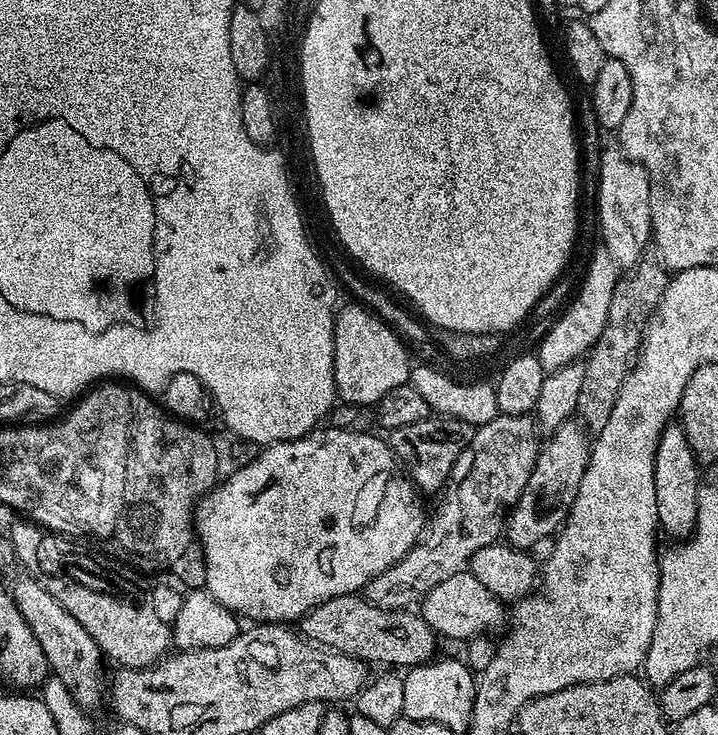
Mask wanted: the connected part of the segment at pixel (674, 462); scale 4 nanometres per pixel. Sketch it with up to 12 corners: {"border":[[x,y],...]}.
{"border":[[679,423],[654,454],[659,531],[684,542],[698,518],[701,465]]}

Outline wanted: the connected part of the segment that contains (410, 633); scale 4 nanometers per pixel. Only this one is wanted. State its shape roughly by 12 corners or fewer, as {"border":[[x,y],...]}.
{"border":[[360,594],[304,615],[305,640],[396,670],[427,664],[438,637],[412,610]]}

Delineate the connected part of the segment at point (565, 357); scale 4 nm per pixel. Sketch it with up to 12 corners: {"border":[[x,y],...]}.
{"border":[[597,249],[535,356],[545,373],[587,357],[620,270]]}

